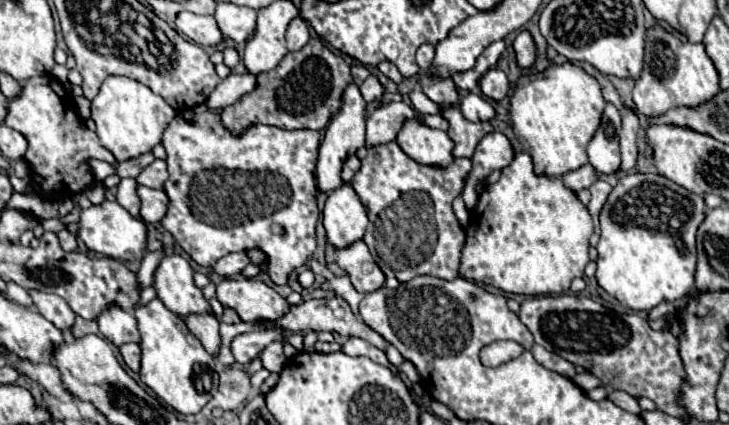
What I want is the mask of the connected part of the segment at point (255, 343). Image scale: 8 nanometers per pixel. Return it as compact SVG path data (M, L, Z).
M248 332L240 334L236 340L232 340L232 354L238 364L252 362L264 346L268 346L272 340L282 340L284 332Z

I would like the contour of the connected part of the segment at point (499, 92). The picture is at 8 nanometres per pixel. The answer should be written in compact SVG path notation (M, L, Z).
M488 70L482 78L480 78L480 90L486 98L492 98L492 100L502 100L506 94L508 94L508 88L510 88L510 82L506 78L506 74L502 70Z

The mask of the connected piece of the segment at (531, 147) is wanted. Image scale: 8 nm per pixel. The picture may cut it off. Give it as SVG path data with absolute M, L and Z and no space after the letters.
M572 62L548 66L536 74L524 74L510 98L510 120L516 140L534 160L536 174L560 178L588 164L586 146L600 126L606 100L594 76Z

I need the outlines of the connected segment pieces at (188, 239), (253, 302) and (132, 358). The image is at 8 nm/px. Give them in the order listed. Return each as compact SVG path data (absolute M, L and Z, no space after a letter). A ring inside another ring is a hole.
M212 110L194 114L188 122L176 116L162 136L166 148L168 180L164 192L168 196L168 212L160 224L176 238L182 250L200 266L214 266L218 258L230 252L242 252L258 248L268 256L270 280L278 286L288 284L288 274L308 262L308 256L316 250L316 158L320 146L320 134L314 130L280 130L272 126L248 128L244 136L228 136L228 130L220 124L220 116Z
M224 278L218 284L216 298L222 306L234 308L244 322L276 320L280 312L288 312L290 308L270 286L248 278Z
M122 344L120 354L130 370L134 370L134 372L140 370L140 346L138 344Z

